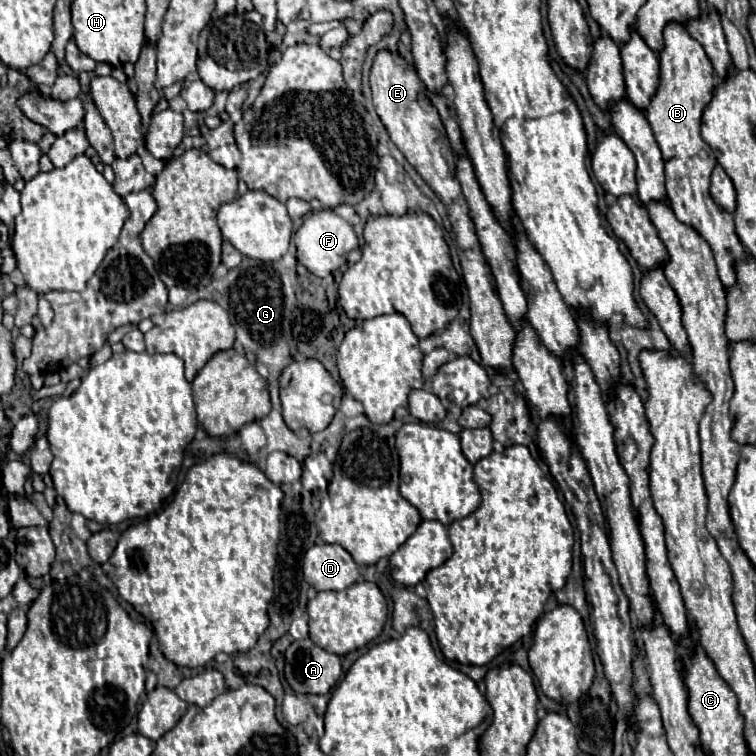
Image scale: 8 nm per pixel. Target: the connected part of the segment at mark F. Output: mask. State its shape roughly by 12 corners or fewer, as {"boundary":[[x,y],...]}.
{"boundary":[[333,210],[305,216],[293,234],[299,264],[319,278],[359,246]]}

